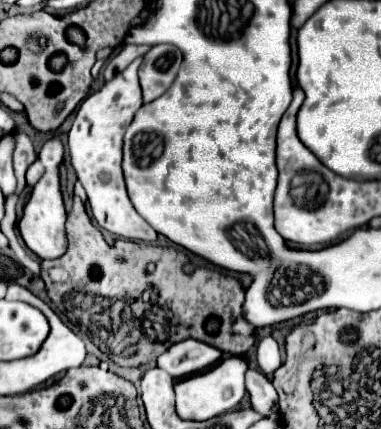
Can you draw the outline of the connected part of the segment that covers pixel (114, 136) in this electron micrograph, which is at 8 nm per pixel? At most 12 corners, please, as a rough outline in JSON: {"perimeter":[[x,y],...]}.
{"perimeter":[[142,57],[80,105],[72,169],[98,225],[154,243],[120,169]]}

